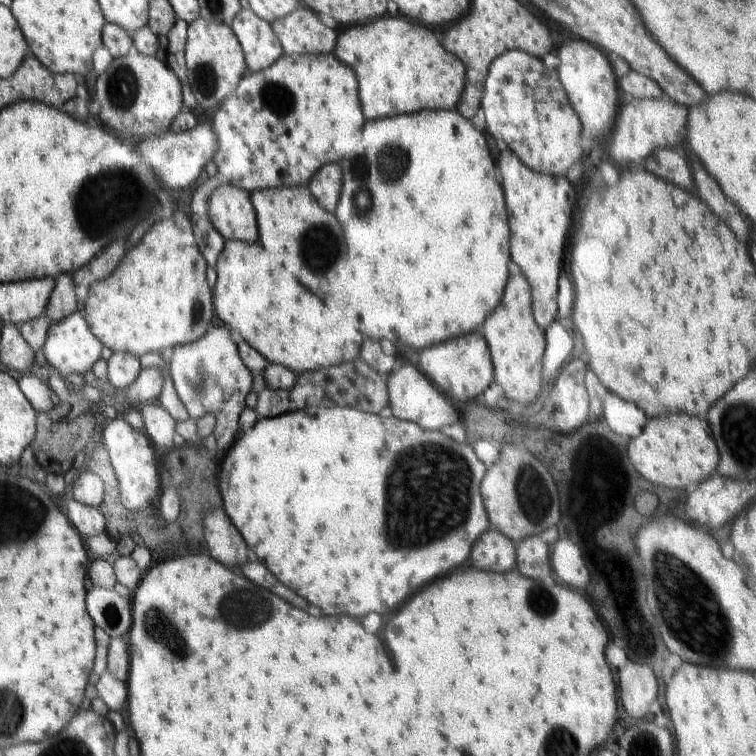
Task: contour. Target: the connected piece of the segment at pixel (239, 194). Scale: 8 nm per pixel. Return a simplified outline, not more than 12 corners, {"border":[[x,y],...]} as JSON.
{"border":[[221,183],[208,200],[225,240],[258,242],[247,190]]}

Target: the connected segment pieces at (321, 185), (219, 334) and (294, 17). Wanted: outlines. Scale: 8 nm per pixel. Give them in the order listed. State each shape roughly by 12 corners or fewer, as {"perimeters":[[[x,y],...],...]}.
{"perimeters":[[[339,163],[322,166],[308,192],[326,212],[336,210],[342,190]],[[229,328],[169,349],[189,417],[216,417],[224,457],[253,390]],[[297,7],[271,23],[284,55],[330,54],[336,32]]]}

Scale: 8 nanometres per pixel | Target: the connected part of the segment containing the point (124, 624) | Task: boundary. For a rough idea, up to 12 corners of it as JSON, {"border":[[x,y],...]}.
{"border":[[92,585],[86,608],[110,638],[132,626],[131,598]]}

